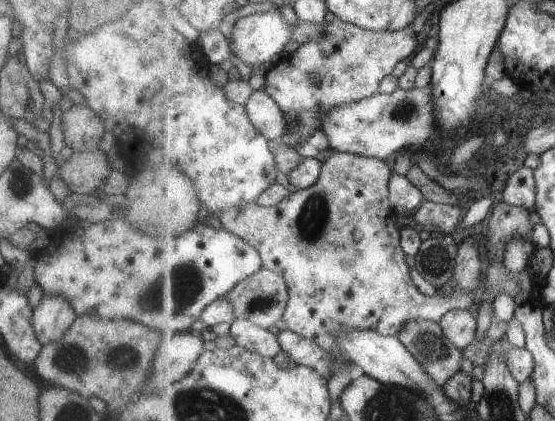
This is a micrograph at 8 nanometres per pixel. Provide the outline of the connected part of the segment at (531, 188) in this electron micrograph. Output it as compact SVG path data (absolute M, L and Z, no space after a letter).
M520 167L507 180L503 192L503 202L520 206L535 215L538 202L537 183L532 168Z

